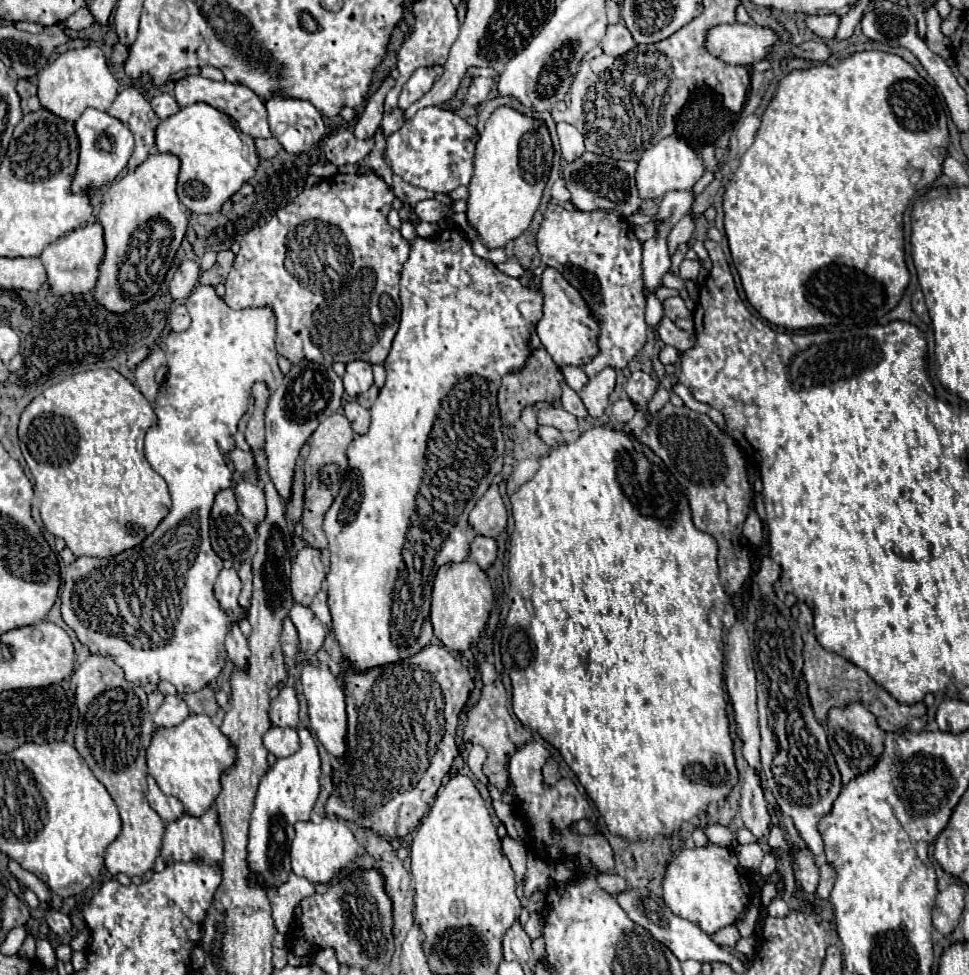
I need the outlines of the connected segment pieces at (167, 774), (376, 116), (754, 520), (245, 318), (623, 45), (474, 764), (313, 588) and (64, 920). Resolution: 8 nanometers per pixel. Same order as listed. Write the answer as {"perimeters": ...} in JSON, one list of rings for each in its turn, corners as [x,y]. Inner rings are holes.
{"perimeters":[[[[189,714],[173,728],[155,728],[147,748],[147,770],[155,778],[157,786],[167,796],[179,798],[185,810],[193,816],[201,816],[213,806],[221,790],[221,772],[227,770],[233,762],[235,748],[205,714]]],[[[387,76],[383,80],[383,84],[379,86],[379,90],[367,100],[365,110],[359,114],[355,130],[353,130],[357,138],[369,138],[379,130],[379,124],[383,118],[383,100],[385,100],[387,92],[393,88],[393,84],[395,84],[395,80],[391,76]]],[[[755,510],[747,516],[745,526],[743,526],[743,534],[749,538],[749,542],[751,542],[753,546],[759,546],[759,544],[761,544],[763,530],[761,530],[761,520],[759,520],[759,516],[757,516]]],[[[197,286],[191,296],[185,300],[185,306],[191,314],[191,326],[185,330],[185,332],[169,332],[167,340],[165,340],[165,354],[167,354],[167,366],[169,366],[169,374],[167,374],[167,380],[163,382],[161,390],[159,390],[159,396],[155,400],[155,414],[159,418],[159,424],[149,428],[147,430],[147,436],[145,436],[145,458],[147,462],[151,464],[151,468],[163,476],[163,480],[167,482],[169,486],[169,494],[171,494],[171,500],[173,500],[173,506],[171,506],[171,512],[169,516],[157,526],[157,530],[147,536],[141,544],[137,544],[131,552],[125,550],[117,556],[111,556],[111,558],[77,558],[67,574],[65,574],[65,580],[61,584],[61,590],[59,590],[59,598],[61,598],[61,614],[63,614],[63,620],[69,628],[75,630],[77,638],[81,644],[85,644],[89,648],[91,654],[99,654],[99,656],[107,656],[111,658],[115,664],[119,664],[125,672],[125,678],[137,686],[145,686],[147,682],[149,684],[157,684],[159,680],[167,680],[171,682],[179,694],[187,694],[187,692],[197,692],[201,688],[205,688],[209,682],[213,682],[223,664],[225,664],[225,658],[227,658],[227,652],[223,648],[223,640],[225,640],[225,634],[227,630],[231,628],[231,620],[227,618],[227,614],[219,608],[219,602],[215,600],[213,596],[213,584],[217,580],[217,574],[221,572],[223,568],[223,562],[221,558],[213,552],[211,544],[209,544],[209,512],[211,512],[211,506],[213,506],[213,498],[219,490],[223,488],[229,488],[231,482],[233,482],[233,466],[227,458],[229,450],[233,450],[233,434],[237,430],[237,422],[241,420],[241,416],[247,412],[247,402],[249,402],[249,396],[251,396],[251,386],[257,382],[257,380],[263,380],[267,382],[269,390],[273,392],[281,380],[283,380],[283,374],[277,366],[277,350],[275,350],[275,316],[269,308],[245,308],[245,310],[231,310],[223,298],[217,296],[215,288],[213,286]]],[[[619,22],[615,26],[607,26],[607,34],[601,40],[601,48],[609,56],[623,56],[631,48],[635,48],[635,40],[629,34],[627,26],[623,22]]],[[[473,745],[467,758],[467,764],[473,774],[479,778],[479,782],[481,782],[483,786],[487,786],[487,784],[489,784],[489,780],[487,780],[487,776],[483,774],[482,769],[485,759],[485,750],[479,745]]],[[[311,546],[297,552],[291,568],[291,594],[297,604],[311,604],[313,596],[323,587],[329,564],[324,553]]],[[[53,908],[47,910],[47,912],[45,912],[45,922],[47,922],[47,926],[49,926],[55,934],[59,934],[59,936],[71,932],[71,920],[69,920],[69,916],[63,914],[63,912],[59,912],[59,910],[53,910]]]]}

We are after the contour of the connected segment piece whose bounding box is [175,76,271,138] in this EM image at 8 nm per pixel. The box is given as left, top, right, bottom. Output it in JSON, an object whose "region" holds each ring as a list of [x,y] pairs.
{"region":[[[187,76],[187,78],[181,78],[175,82],[175,100],[179,106],[189,106],[195,102],[209,104],[209,106],[217,108],[219,112],[225,112],[229,118],[233,118],[243,134],[249,134],[253,138],[271,138],[263,100],[251,88],[245,88],[243,84],[215,82],[215,80],[209,80],[203,76]]]}

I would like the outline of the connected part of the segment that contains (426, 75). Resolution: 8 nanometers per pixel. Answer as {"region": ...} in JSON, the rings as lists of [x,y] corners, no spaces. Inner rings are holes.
{"region":[[[419,68],[411,78],[409,82],[403,86],[401,90],[401,96],[399,96],[399,108],[401,110],[407,110],[413,102],[417,102],[423,94],[429,92],[429,88],[433,86],[437,74],[433,68]]]}

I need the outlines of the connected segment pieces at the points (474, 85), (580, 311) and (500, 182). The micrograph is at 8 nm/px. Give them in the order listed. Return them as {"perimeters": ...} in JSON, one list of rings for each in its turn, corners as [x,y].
{"perimeters":[[[[475,76],[473,82],[471,82],[471,86],[469,86],[469,92],[467,92],[467,102],[471,106],[477,106],[477,104],[481,104],[483,100],[489,98],[491,90],[493,90],[493,80],[491,78]]],[[[545,268],[541,274],[543,318],[537,324],[537,336],[557,366],[581,366],[597,354],[599,324],[589,316],[589,308],[581,294],[555,270]]],[[[497,108],[487,124],[483,134],[475,144],[475,160],[473,160],[473,178],[469,182],[469,200],[467,200],[467,220],[469,226],[475,228],[481,242],[489,248],[505,248],[507,242],[521,236],[533,220],[535,210],[539,208],[541,194],[547,182],[547,174],[553,162],[553,144],[547,128],[543,128],[537,120],[527,118],[509,108]]]]}

